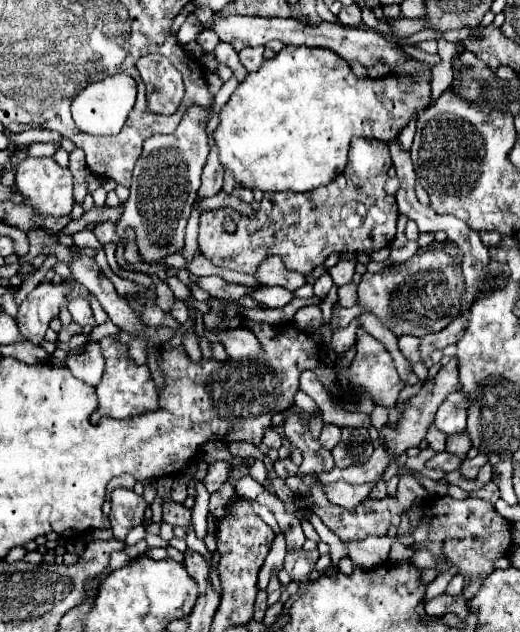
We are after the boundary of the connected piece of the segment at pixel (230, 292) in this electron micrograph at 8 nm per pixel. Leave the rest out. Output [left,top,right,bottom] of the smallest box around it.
[194,277,250,301]

